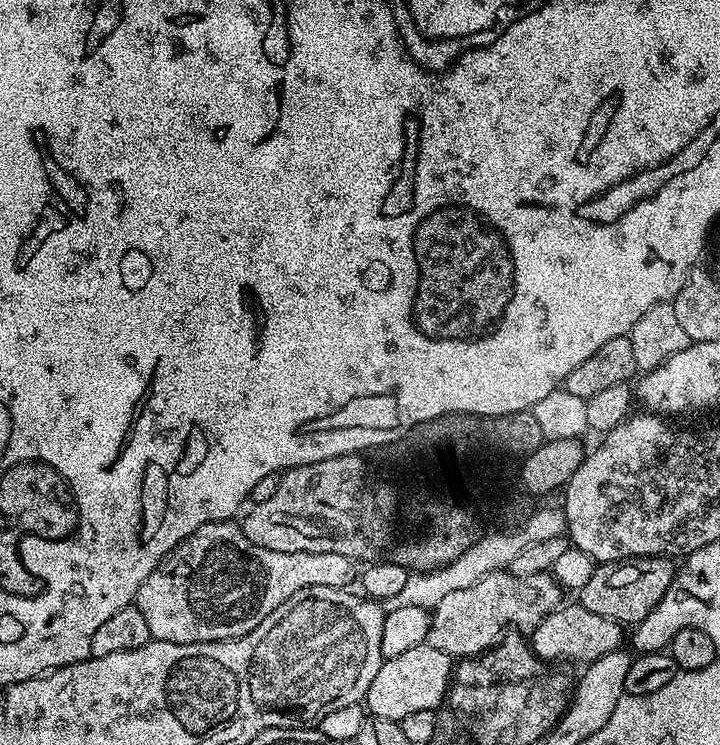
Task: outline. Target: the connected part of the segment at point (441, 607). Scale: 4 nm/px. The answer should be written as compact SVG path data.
M508 570L488 573L474 585L447 595L431 609L432 624L429 626L427 643L453 658L479 656L480 653L488 651L492 645L500 643L509 630L515 629L520 634L531 634L550 613L561 607L560 592L562 593L561 585L556 577L548 572L529 576L513 576Z

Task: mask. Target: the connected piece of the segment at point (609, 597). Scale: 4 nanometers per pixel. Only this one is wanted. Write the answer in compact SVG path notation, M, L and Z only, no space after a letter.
M638 556L617 564L601 564L593 567L590 582L579 589L578 603L593 614L602 614L602 618L617 620L621 626L641 624L646 614L662 602L662 594L670 590L676 569L677 565L666 556Z

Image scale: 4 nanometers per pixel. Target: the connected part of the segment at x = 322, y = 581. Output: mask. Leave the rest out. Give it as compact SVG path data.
M235 519L215 520L206 522L206 526L198 526L194 534L181 540L180 545L165 556L164 561L140 583L134 606L142 610L142 618L146 618L153 640L175 644L233 640L256 629L267 616L282 606L282 602L286 602L286 598L290 598L290 594L298 594L298 590L306 590L310 586L348 588L351 580L358 576L356 568L354 561L342 554L283 552L254 546Z

